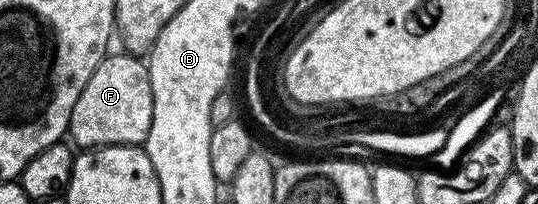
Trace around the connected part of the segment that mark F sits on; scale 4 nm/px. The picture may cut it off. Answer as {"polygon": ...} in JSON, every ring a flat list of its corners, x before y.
{"polygon":[[129,52,114,53,107,53,94,69,92,80,84,84,84,92,80,92,76,108,72,108,68,138,75,147,142,146,148,136,148,128,152,128,149,65]]}

